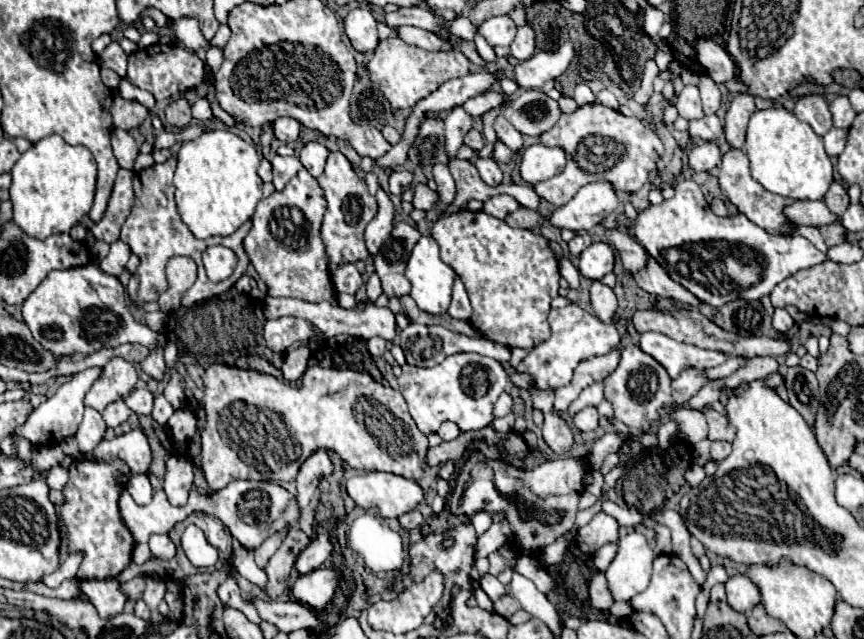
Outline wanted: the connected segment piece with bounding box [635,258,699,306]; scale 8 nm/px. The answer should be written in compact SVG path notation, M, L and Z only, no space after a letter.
M649 258L649 266L641 274L635 274L635 280L643 290L651 290L651 294L667 294L667 298L673 298L677 302L685 302L691 306L699 304L699 300L693 294L689 294L689 290L685 290L681 284L673 282L665 274L665 270L657 266L653 258Z

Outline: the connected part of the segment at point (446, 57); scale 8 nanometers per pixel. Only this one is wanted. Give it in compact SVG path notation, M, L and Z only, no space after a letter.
M399 36L381 40L369 62L369 74L377 82L393 108L413 108L419 100L435 92L443 82L469 72L469 60L461 52L427 52L405 44Z

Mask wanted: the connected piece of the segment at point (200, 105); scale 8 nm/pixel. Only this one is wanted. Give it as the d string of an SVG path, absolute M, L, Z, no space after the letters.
M199 98L191 108L193 108L193 118L199 120L199 122L207 122L209 118L213 118L213 114L211 114L211 106L209 106L207 98Z

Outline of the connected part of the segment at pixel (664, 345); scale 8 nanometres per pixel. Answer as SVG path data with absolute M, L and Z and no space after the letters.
M643 332L639 340L639 348L651 354L659 364L663 364L671 378L677 378L677 374L685 370L685 366L715 368L729 358L729 354L725 352L689 346L659 332Z

